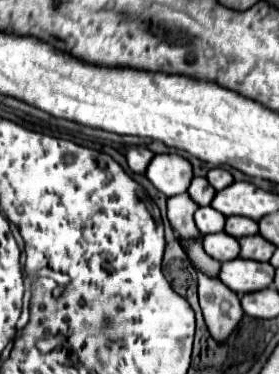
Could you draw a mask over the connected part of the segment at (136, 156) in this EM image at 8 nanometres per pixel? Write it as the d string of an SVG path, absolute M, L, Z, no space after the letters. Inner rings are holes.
M133 147L127 153L127 163L133 173L145 173L151 159L153 159L153 153L147 147Z

